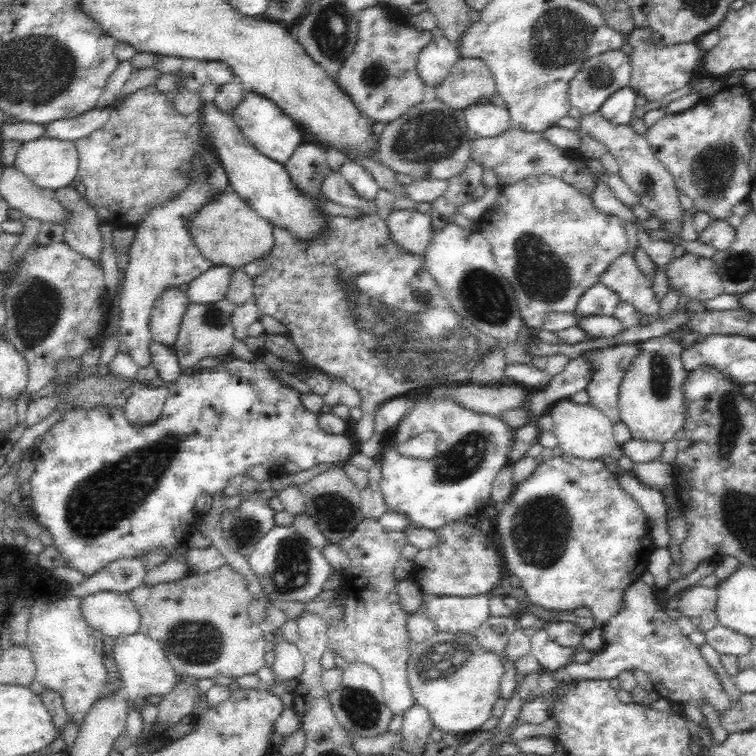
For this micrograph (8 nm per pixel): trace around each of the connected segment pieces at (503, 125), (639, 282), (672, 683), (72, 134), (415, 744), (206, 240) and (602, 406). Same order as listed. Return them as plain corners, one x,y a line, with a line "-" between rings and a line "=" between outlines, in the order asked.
474,104
464,109
467,130
480,138
490,138
509,129
509,112
501,104
=
630,222
625,223
625,228
628,250
606,267
606,270
600,275
599,282
615,292
620,301
624,301
635,311
644,315
652,315
658,311
660,300
654,297
650,278
636,266
632,256
634,248
638,245
638,230
=
638,579
624,592
624,608
622,612
618,612
614,618
610,618
610,622
602,628
604,637
604,646
600,651
593,652
588,662
580,664
570,664
569,662
551,672
552,679
556,683
577,679
582,681
604,682
608,683
612,679
616,679
620,673
626,670
634,671
635,669
643,670
648,677
654,682
654,690
659,694
659,698
666,698
670,703
678,703
680,706
691,704
696,708
700,708
702,704
709,704
712,710
716,711
718,716
724,716
724,712
728,712
732,708
734,700
724,690
720,676
710,667
702,655
700,655
699,647
692,644
689,638
685,636
678,624
671,618
660,604
658,598
654,594
654,590
649,584
=
92,107
82,114
70,118
54,120
46,124
46,137
60,140
80,140
96,130
100,130
112,114
110,107
=
414,703
403,712
403,723
401,726
402,743
404,750
412,754
422,754
425,744
430,741
428,733
434,727
430,711
418,703
=
224,190
204,201
204,204
190,215
185,227
200,254
214,265
240,268
255,258
266,256
273,243
272,223
258,215
248,202
233,191
=
637,343
604,347
580,354
592,365
592,376
584,387
592,406
608,418
610,423
619,422
620,382
626,368
636,356
640,356
642,347

